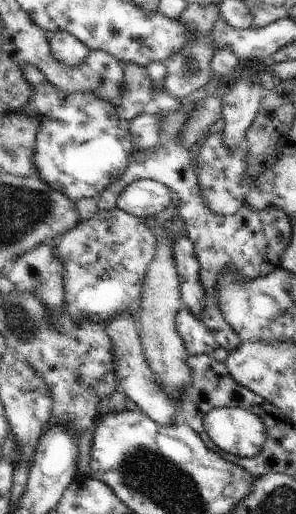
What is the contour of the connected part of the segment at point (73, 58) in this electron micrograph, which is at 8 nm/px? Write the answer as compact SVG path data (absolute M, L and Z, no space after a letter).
M67 30L54 31L48 38L52 54L65 65L76 68L87 59L90 49Z

